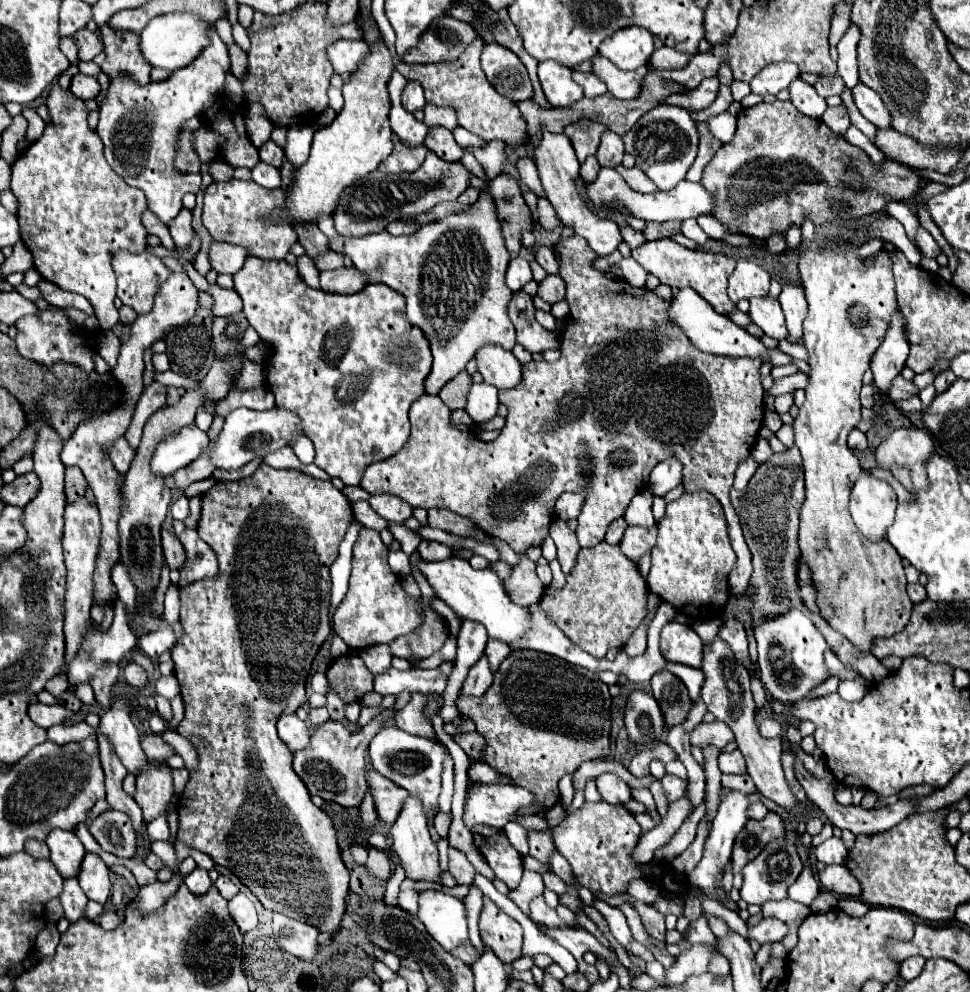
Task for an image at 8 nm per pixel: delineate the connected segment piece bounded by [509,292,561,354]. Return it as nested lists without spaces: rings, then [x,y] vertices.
[[[525,292],[513,294],[509,302],[509,318],[517,330],[517,342],[531,354],[545,350],[559,350],[561,336],[557,332],[545,330],[535,320],[533,300]]]

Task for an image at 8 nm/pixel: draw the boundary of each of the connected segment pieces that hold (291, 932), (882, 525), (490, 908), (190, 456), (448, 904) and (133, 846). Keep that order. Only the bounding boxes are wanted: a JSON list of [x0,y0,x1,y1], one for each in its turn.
[[273,914,319,962],[849,474,897,542],[479,898,523,964],[151,424,209,476],[417,890,469,952],[89,810,137,858]]

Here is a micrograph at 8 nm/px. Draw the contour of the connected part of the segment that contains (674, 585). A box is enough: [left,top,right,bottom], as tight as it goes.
[647,492,737,620]

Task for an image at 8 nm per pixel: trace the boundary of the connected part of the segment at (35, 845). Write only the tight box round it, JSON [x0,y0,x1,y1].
[25,840,49,858]

